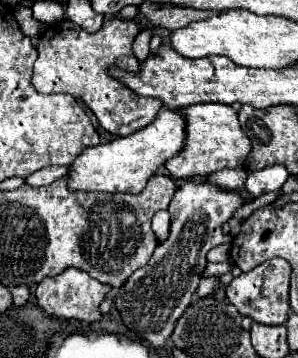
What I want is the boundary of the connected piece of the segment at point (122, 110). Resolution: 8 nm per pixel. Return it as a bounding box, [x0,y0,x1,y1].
[32,16,162,136]

